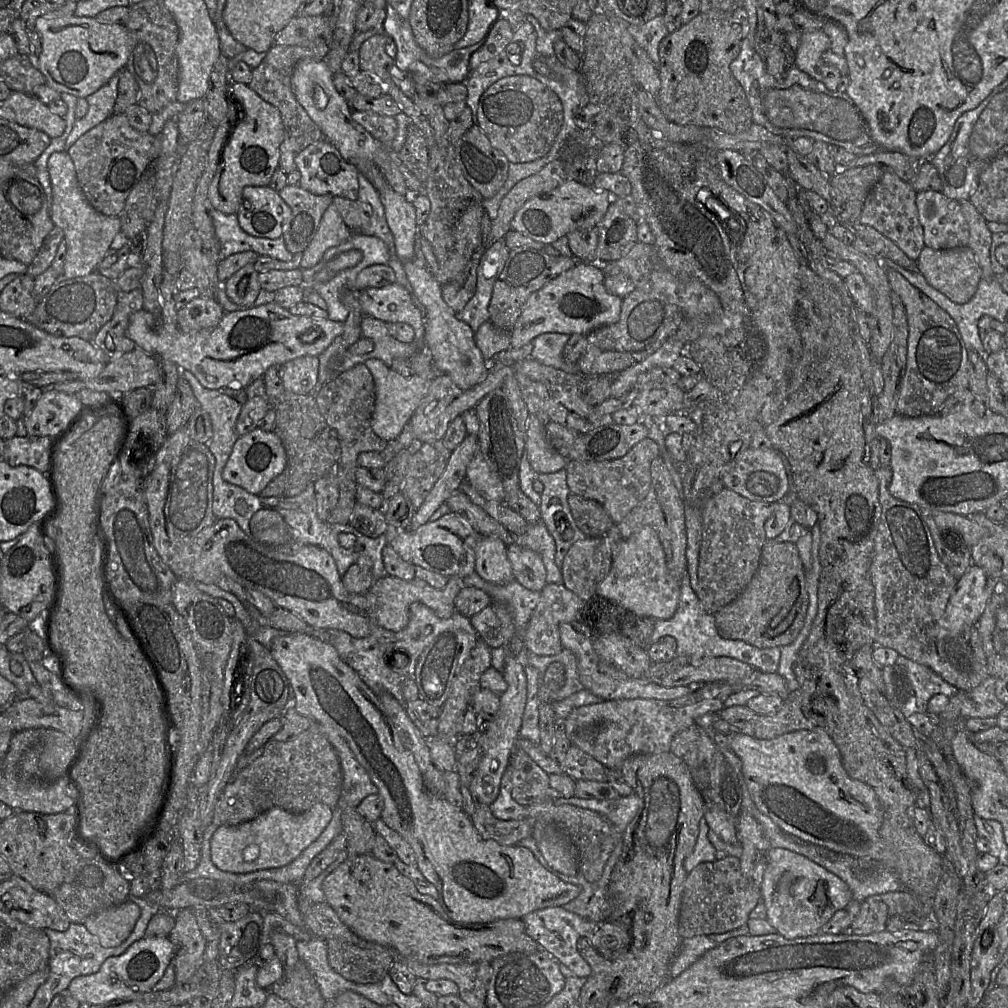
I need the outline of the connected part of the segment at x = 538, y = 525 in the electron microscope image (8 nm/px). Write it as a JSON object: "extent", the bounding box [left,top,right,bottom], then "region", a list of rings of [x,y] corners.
{"extent":[514,521,561,584],"region":[[[542,521],[528,524],[524,533],[514,536],[514,543],[538,553],[547,571],[548,584],[561,584],[561,568],[555,563],[556,544]]]}

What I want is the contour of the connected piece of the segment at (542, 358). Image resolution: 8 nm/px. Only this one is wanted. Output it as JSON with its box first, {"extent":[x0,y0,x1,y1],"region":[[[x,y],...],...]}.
{"extent":[530,332,581,374],"region":[[[557,332],[537,336],[531,341],[533,350],[530,358],[567,373],[581,374],[576,363],[569,363],[563,357],[563,349],[569,338],[570,335]]]}

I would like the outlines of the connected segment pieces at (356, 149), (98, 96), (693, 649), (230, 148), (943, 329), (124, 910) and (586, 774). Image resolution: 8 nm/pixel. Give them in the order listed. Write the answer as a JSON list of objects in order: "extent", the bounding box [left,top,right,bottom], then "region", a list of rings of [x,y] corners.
[{"extent":[291,59,383,161],"region":[[[302,59],[291,76],[292,91],[312,120],[321,129],[324,138],[331,142],[344,159],[368,159],[374,161],[374,156],[383,147],[363,126],[352,118],[350,103],[336,90],[333,83],[333,73],[325,60]]]},{"extent":[64,70,122,152],"region":[[[119,70],[106,84],[87,97],[88,112],[83,118],[76,119],[72,131],[66,140],[64,151],[68,152],[70,147],[83,134],[96,127],[113,114],[121,72],[122,70]]]},{"extent":[648,569,781,673],"region":[[[686,569],[686,574],[681,581],[678,608],[671,619],[655,620],[654,630],[650,637],[648,647],[665,636],[671,636],[675,638],[677,642],[676,656],[687,657],[689,662],[693,660],[725,656],[745,662],[755,670],[764,673],[777,672],[781,647],[757,648],[741,640],[722,638],[717,632],[713,614],[714,613],[709,613],[703,608],[690,586],[689,575]]]},{"extent":[208,82,284,214],"region":[[[239,82],[230,83],[230,92],[239,97],[245,108],[245,116],[238,117],[238,124],[232,139],[225,149],[222,162],[220,162],[214,177],[212,178],[208,191],[211,207],[226,213],[237,214],[243,206],[242,192],[246,186],[268,186],[274,171],[279,166],[280,144],[284,139],[284,128],[279,110],[272,104],[263,100],[247,84]]]},{"extent":[886,268,969,417],"region":[[[886,268],[886,271],[892,291],[899,296],[905,308],[908,325],[906,365],[899,385],[896,413],[908,417],[938,415],[952,394],[969,388],[968,350],[955,321],[945,310],[913,286],[898,271],[890,268]]]},{"extent":[83,900,140,948],"region":[[[127,900],[88,916],[83,925],[99,939],[102,947],[113,948],[129,937],[140,914],[140,907]]]},{"extent":[558,745,607,781],"region":[[[571,745],[565,757],[558,763],[563,773],[575,781],[607,781],[607,768],[577,746]]]}]

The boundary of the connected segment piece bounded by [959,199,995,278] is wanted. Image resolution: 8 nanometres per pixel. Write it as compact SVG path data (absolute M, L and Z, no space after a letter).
M960 200L959 205L969 230L967 246L974 252L982 271L982 278L993 277L995 275L992 272L989 253L992 232L987 227L987 221L969 200Z

